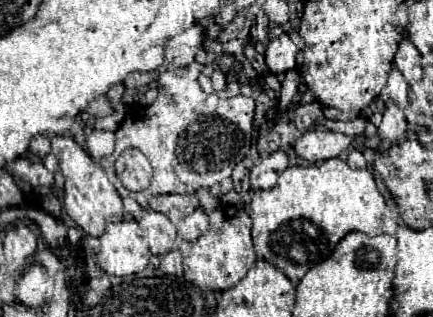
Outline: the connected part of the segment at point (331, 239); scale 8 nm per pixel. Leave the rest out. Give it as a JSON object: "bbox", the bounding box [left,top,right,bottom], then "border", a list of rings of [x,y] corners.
{"bbox":[250,158,398,282],"border":[[[330,158],[326,162],[316,162],[310,166],[288,166],[280,176],[274,188],[254,190],[250,200],[250,218],[252,218],[252,242],[260,262],[276,266],[292,282],[312,268],[314,264],[330,258],[336,244],[348,232],[362,232],[366,236],[394,234],[398,216],[388,208],[384,196],[376,190],[374,178],[366,168],[350,168],[346,160]]]}

